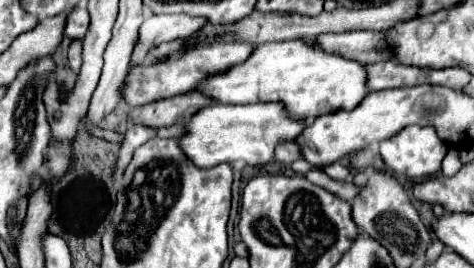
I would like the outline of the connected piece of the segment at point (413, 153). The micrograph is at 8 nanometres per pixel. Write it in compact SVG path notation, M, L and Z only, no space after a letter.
M409 125L397 135L381 141L381 159L385 167L393 175L407 175L407 177L421 177L421 175L433 175L441 169L441 161L447 153L445 143L437 137L435 127L421 127L421 125Z

